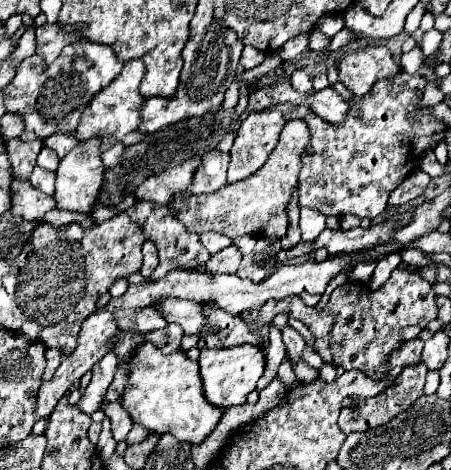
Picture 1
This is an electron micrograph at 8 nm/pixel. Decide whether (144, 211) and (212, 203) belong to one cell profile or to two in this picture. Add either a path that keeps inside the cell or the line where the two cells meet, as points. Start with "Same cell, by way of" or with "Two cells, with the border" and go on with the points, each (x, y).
Two cells, with the border (174, 213), (175, 218), (177, 218), (177, 220), (180, 220), (191, 232), (200, 235)

